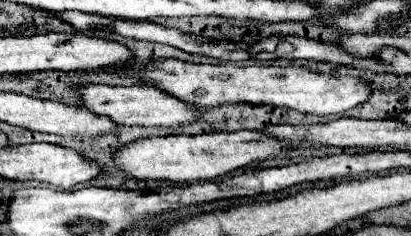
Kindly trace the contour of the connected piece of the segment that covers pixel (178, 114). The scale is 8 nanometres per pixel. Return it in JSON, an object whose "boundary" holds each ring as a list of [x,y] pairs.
{"boundary":[[[81,84],[73,86],[73,92],[81,98],[83,106],[97,114],[107,116],[117,124],[127,126],[179,126],[187,122],[195,122],[199,110],[187,106],[185,102],[153,88],[153,86],[107,86],[107,84]]]}

